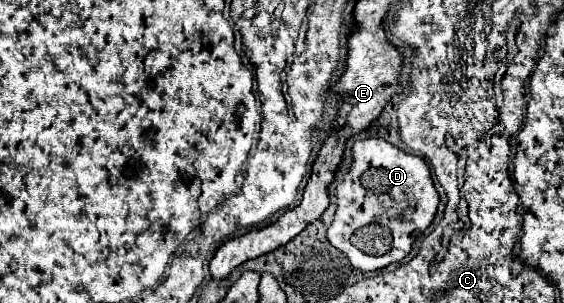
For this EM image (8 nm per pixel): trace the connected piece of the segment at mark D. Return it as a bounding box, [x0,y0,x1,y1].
[327,138,439,272]

